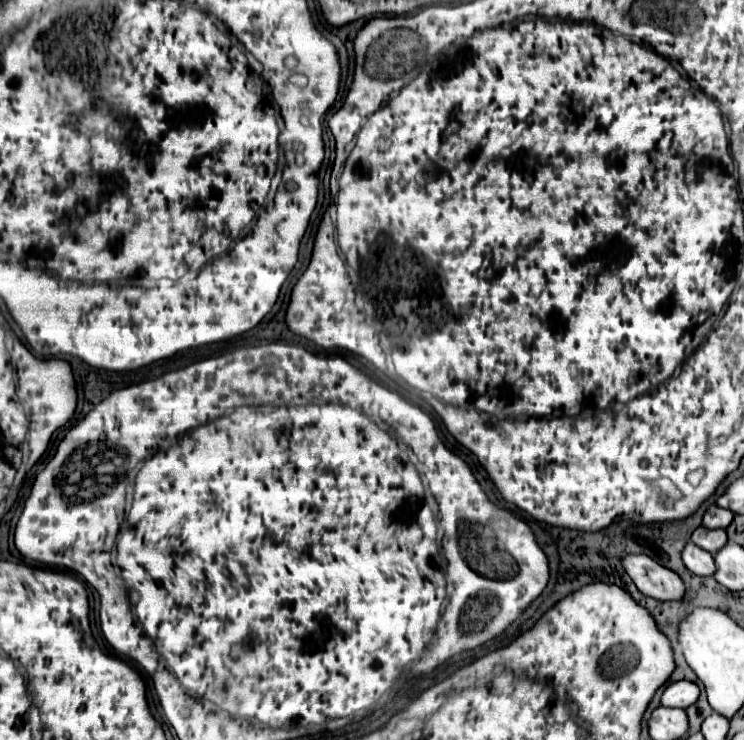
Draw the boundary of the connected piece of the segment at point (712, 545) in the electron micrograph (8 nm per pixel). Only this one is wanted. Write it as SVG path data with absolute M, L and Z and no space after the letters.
M698 526L692 534L692 542L708 550L710 554L716 554L722 546L726 546L728 538L726 538L726 530L708 530L704 526Z

